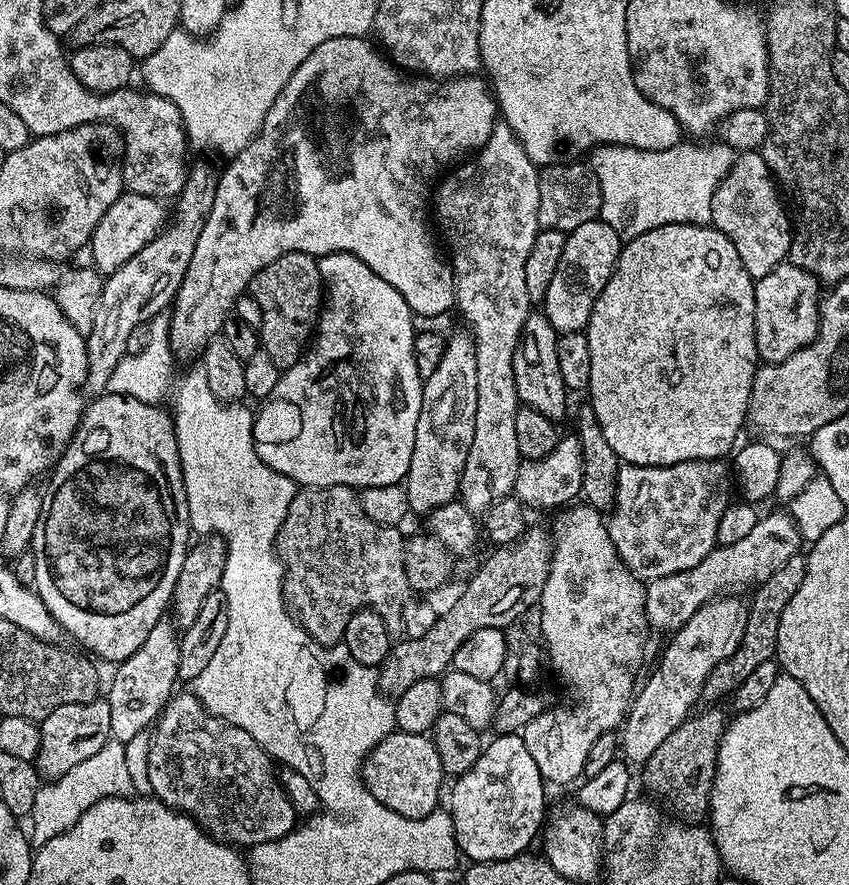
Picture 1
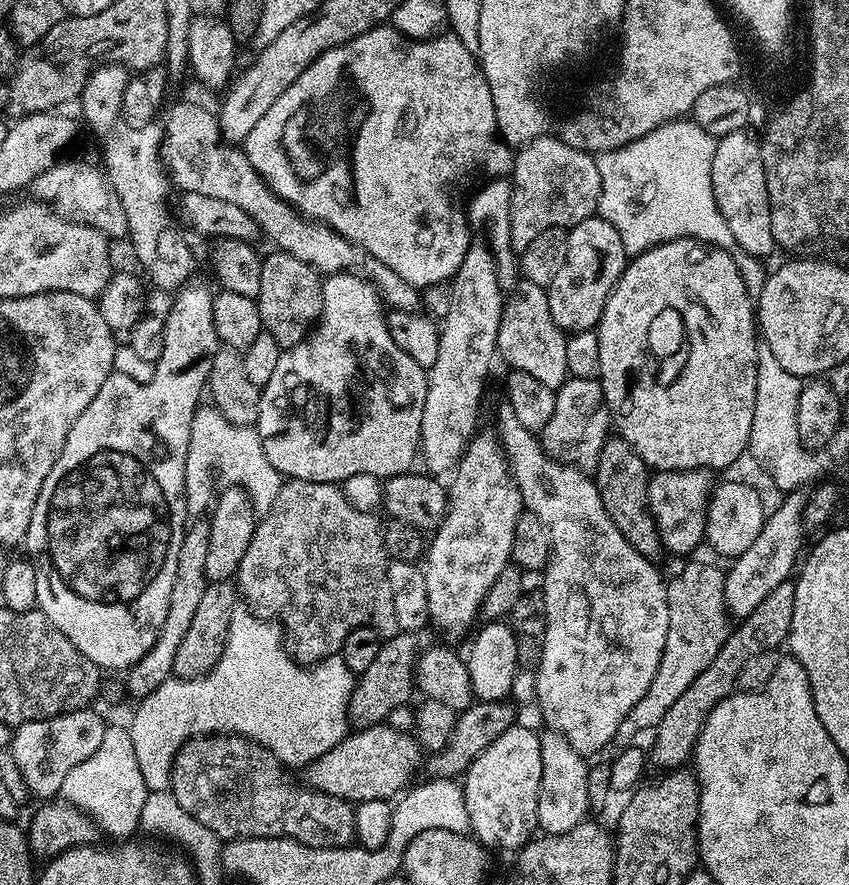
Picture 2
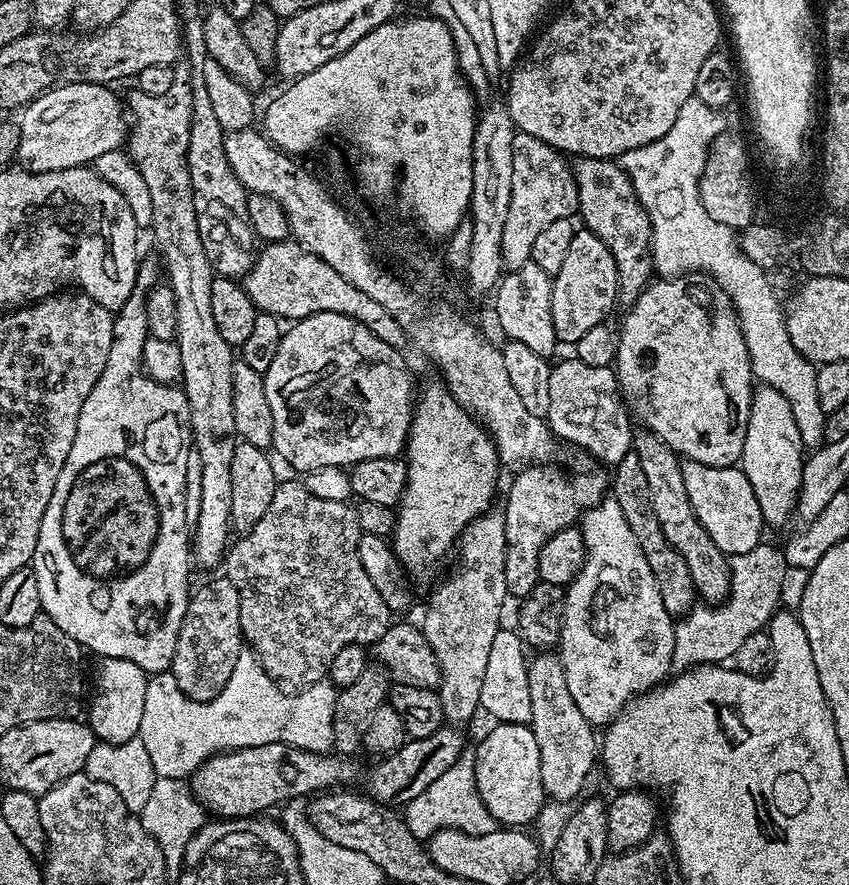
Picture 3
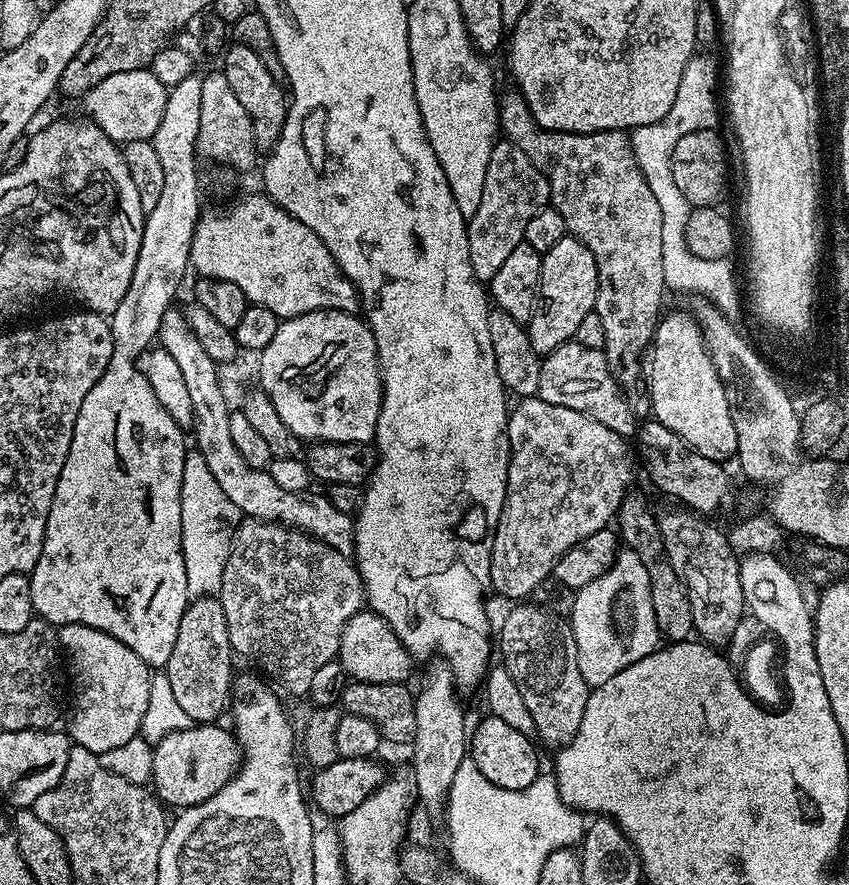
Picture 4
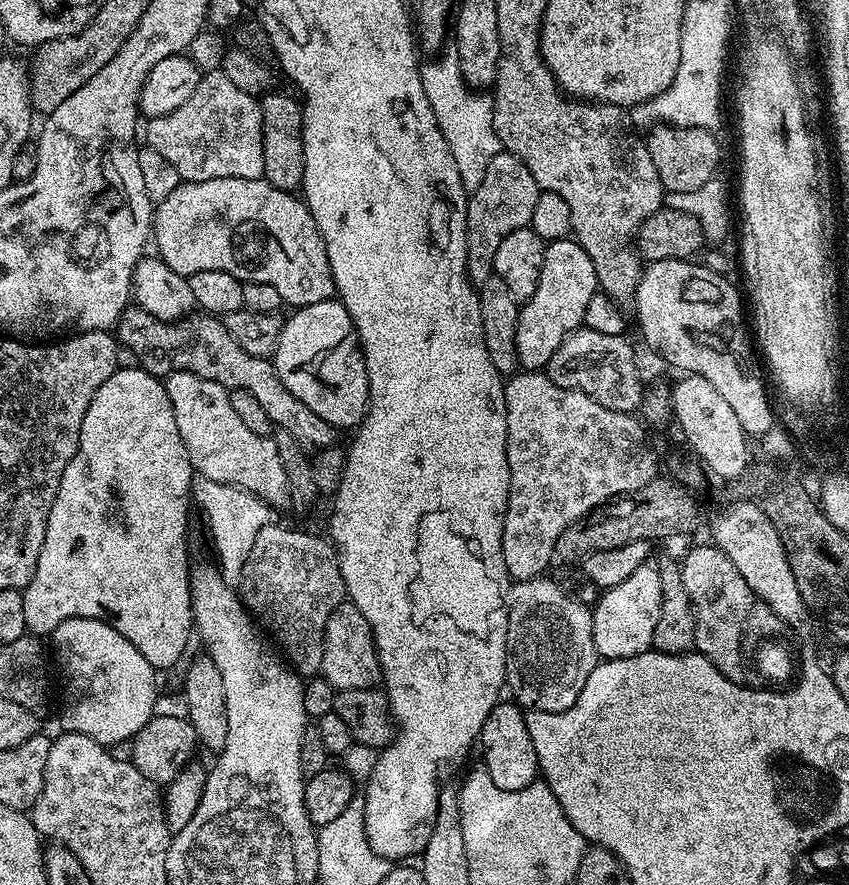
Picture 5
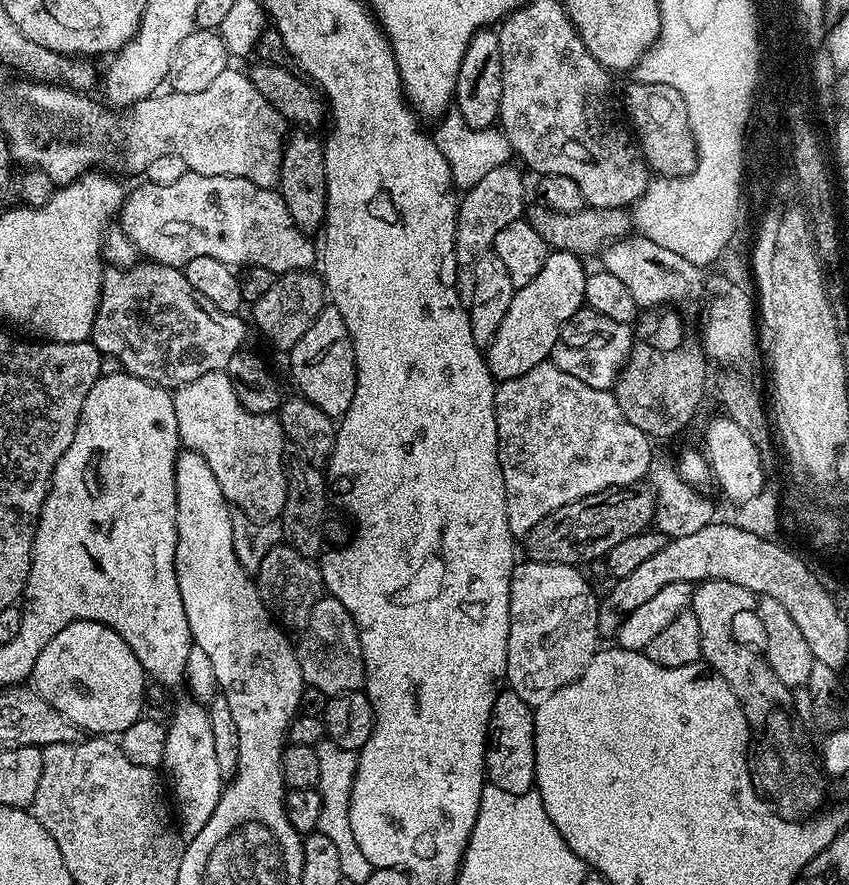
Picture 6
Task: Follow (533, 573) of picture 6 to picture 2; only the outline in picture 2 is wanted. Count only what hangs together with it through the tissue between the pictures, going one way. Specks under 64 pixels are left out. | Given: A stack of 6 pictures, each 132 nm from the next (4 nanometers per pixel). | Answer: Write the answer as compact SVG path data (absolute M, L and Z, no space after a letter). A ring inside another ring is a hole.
M548 730L545 733L540 736L542 778L536 823L541 833L557 836L574 830L574 826L583 824L589 815L588 770L590 765L578 750L574 750L574 746L570 746L570 742L561 732Z

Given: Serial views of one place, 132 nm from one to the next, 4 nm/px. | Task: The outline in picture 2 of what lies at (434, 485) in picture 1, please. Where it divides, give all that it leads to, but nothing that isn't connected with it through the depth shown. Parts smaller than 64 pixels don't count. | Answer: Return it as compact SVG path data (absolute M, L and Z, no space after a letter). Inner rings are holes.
M469 245L462 266L450 285L450 307L440 324L438 359L428 370L426 402L420 427L420 452L425 469L436 476L453 471L475 435L484 384L496 358L498 326L501 325L504 290L497 278L491 249Z

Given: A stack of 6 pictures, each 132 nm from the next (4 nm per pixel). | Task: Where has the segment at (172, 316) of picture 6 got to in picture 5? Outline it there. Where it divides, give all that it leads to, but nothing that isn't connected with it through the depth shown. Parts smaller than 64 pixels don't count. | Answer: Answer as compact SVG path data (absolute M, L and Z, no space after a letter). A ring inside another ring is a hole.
M132 306L121 315L118 321L118 340L134 357L135 363L144 371L157 378L167 378L171 372L193 372L207 380L216 380L231 390L246 390L266 410L266 418L279 431L290 434L305 450L328 448L338 436L337 429L327 424L306 402L298 402L276 373L276 365L263 356L251 356L242 350L224 326L223 319L211 314L196 314L175 323L160 321L139 306ZM132 308L132 309L131 309ZM200 315L200 316L198 316ZM132 352L133 353L132 353Z

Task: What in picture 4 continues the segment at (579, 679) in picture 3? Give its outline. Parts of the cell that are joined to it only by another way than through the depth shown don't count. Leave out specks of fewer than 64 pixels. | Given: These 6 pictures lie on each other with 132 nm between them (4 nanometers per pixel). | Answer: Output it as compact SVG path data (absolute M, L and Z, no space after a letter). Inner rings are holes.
M629 550L621 551L614 566L610 566L602 578L594 578L590 586L578 589L570 623L578 646L578 668L589 689L610 682L610 678L626 670L626 666L634 666L634 662L661 647L662 637L650 596L650 574L646 574L642 558Z

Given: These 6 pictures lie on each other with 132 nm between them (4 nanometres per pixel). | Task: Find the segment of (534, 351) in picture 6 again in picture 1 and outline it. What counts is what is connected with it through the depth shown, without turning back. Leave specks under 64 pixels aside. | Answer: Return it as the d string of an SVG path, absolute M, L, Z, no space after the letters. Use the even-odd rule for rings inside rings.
M599 218L582 222L582 226L567 233L567 238L562 259L558 261L558 270L554 270L554 279L546 289L542 305L544 317L548 319L550 326L554 326L557 334L587 329L594 302L598 302L598 294L602 294L606 282L610 282L615 273L622 247L622 237L616 233L614 226Z

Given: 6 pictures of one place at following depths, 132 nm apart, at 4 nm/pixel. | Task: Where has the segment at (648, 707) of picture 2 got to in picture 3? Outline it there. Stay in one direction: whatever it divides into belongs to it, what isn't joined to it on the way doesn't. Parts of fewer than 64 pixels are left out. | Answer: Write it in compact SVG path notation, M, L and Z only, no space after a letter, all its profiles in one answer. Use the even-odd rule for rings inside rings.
M767 542L758 543L749 552L729 557L729 568L731 590L728 599L719 605L698 604L677 621L672 655L675 669L687 670L699 664L722 664L733 659L746 638L765 629L777 611L786 574L790 572L779 547L776 549Z

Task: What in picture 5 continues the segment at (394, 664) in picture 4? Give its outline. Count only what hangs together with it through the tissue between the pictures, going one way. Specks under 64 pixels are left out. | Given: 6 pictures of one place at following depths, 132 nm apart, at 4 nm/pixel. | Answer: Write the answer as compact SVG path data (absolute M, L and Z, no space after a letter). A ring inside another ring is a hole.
M345 602L338 605L334 614L330 614L330 618L324 626L324 649L319 675L323 676L324 680L330 682L330 686L337 690L375 688L381 683L376 643L362 610L358 610L356 604Z

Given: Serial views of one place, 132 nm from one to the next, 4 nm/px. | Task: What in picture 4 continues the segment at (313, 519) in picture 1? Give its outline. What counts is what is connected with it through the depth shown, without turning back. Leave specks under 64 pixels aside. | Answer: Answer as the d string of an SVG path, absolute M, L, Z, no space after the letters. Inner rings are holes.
M249 518L241 519L236 531L218 598L226 610L233 653L253 660L273 680L273 685L281 684L286 691L301 697L310 690L310 681L318 674L318 669L339 657L346 622L366 604L360 569L349 557L332 549L326 541L297 528Z

